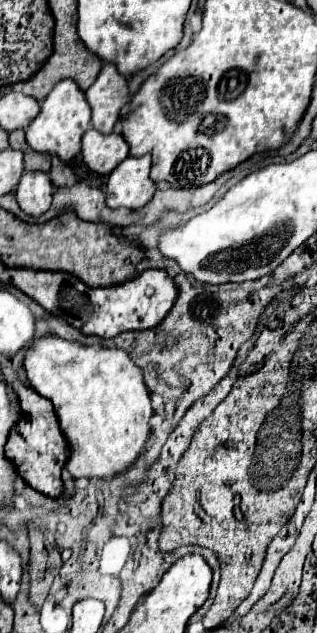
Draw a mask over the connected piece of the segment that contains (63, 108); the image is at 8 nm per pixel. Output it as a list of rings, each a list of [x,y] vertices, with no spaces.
[[[61,80],[49,92],[49,96],[41,102],[41,112],[37,118],[25,128],[27,144],[37,152],[57,154],[63,162],[69,162],[81,152],[81,136],[87,132],[91,124],[91,108],[85,100],[83,90],[73,80]]]

